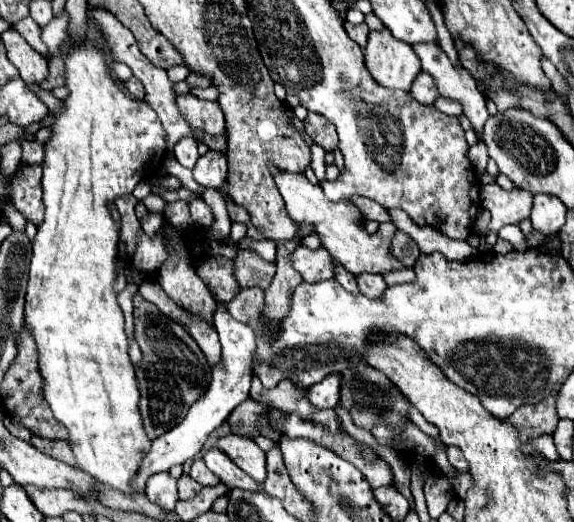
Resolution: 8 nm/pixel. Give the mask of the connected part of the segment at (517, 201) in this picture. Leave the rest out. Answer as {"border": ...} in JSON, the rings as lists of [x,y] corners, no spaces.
{"border":[[[489,183],[481,187],[481,205],[491,213],[488,229],[495,233],[503,225],[519,223],[521,219],[529,217],[531,203],[533,203],[533,195],[523,189],[505,191],[497,183]]]}

